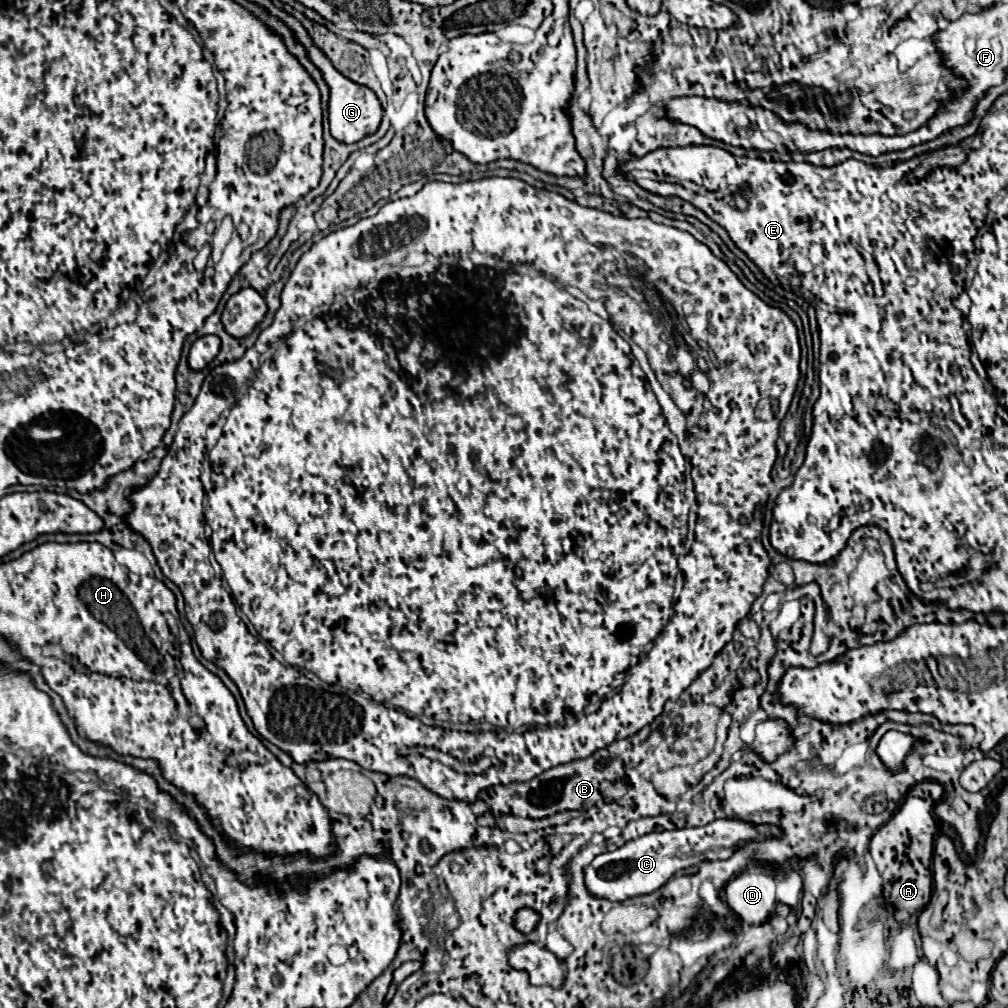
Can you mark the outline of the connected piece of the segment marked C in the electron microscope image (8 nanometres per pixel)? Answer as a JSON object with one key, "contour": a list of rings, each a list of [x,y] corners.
{"contour":[[[714,820],[700,828],[650,832],[626,842],[614,852],[604,852],[596,856],[586,868],[584,878],[588,890],[594,896],[622,902],[626,898],[658,890],[670,880],[670,876],[674,876],[674,872],[682,868],[690,868],[706,860],[726,860],[748,842],[764,842],[770,838],[782,838],[782,830],[772,824],[752,824],[744,820]]]}

